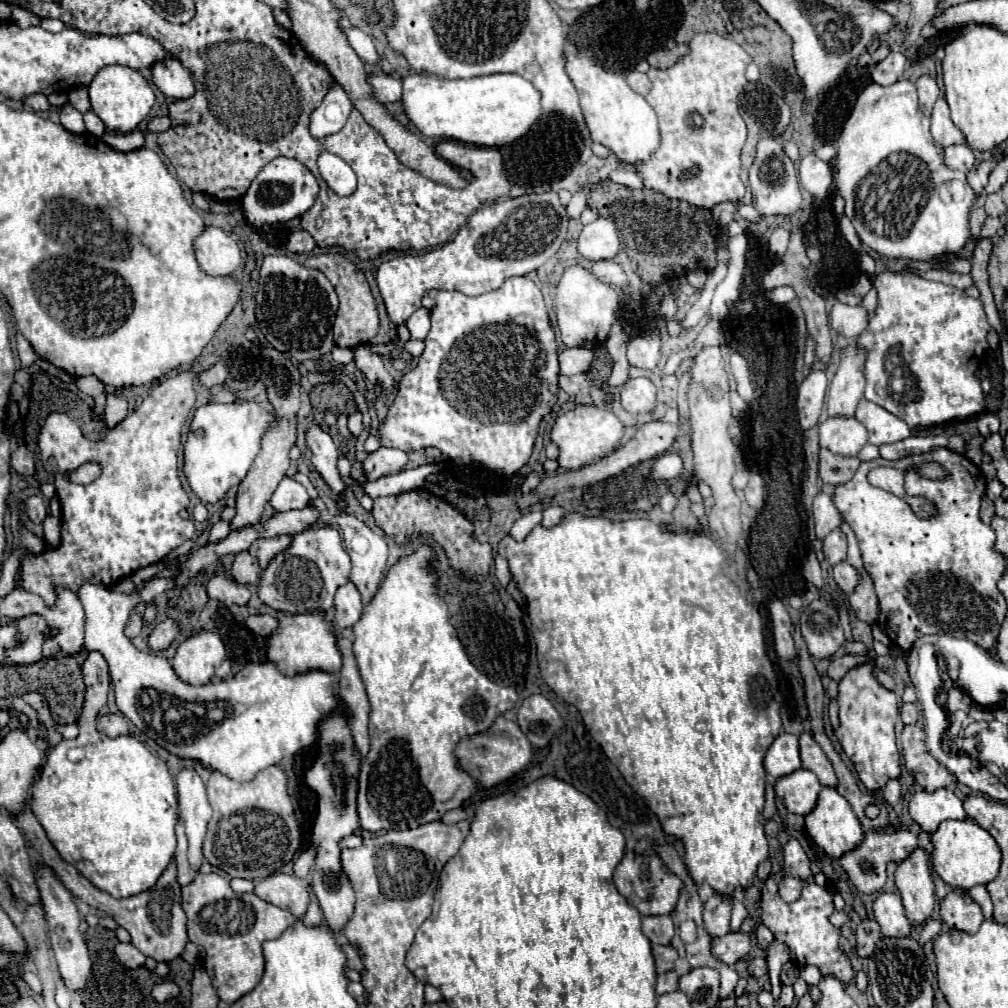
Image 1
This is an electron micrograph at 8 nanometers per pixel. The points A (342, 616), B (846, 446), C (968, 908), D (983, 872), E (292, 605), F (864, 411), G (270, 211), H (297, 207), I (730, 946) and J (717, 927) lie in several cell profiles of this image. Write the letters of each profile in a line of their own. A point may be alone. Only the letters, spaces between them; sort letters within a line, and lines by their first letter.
A
B
C
D
E
F
G H
I
J

